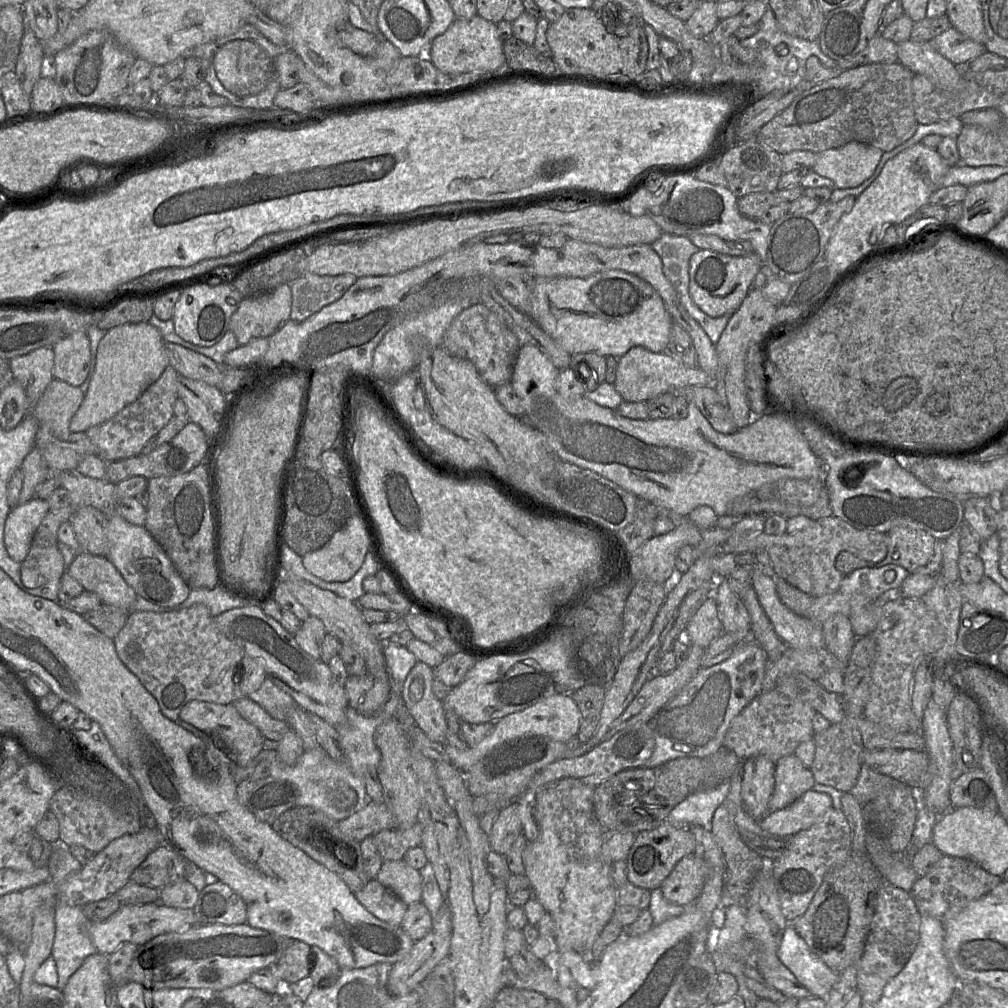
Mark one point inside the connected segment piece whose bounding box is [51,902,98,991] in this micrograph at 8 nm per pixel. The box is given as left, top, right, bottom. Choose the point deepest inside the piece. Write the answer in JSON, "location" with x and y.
{"location":[72,944]}

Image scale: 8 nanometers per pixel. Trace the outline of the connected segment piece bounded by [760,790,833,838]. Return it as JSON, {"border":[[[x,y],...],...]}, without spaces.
{"border":[[[809,790],[786,808],[764,816],[760,827],[764,834],[782,838],[793,836],[820,821],[832,808],[829,795]]]}

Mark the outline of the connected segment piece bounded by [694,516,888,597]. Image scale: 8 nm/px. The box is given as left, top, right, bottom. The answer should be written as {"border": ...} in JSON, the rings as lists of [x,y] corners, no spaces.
{"border":[[[719,517],[716,526],[704,529],[702,538],[694,547],[697,560],[707,551],[722,547],[723,553],[754,553],[756,549],[767,550],[771,559],[772,572],[801,591],[813,596],[832,594],[839,590],[844,574],[837,568],[837,557],[841,552],[852,553],[861,559],[879,562],[887,555],[886,533],[860,530],[847,522],[834,517],[816,519],[804,530],[782,535],[761,532],[758,535],[733,534],[732,529],[739,518]]]}

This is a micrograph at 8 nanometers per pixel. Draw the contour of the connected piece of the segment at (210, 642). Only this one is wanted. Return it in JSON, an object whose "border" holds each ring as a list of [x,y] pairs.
{"border":[[[203,604],[159,613],[131,611],[113,642],[119,659],[155,697],[163,715],[172,721],[179,718],[182,707],[192,700],[230,704],[244,697],[235,681],[244,651],[217,627],[214,617]]]}

